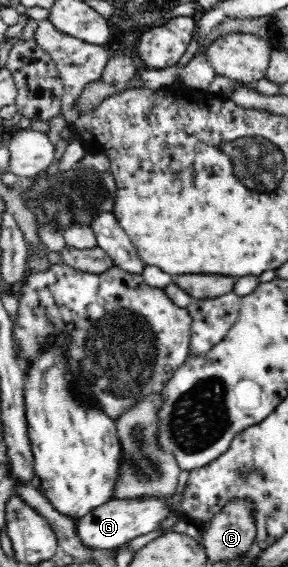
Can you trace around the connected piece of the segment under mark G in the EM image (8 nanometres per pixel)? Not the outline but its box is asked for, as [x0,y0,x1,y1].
[77,496,171,549]

